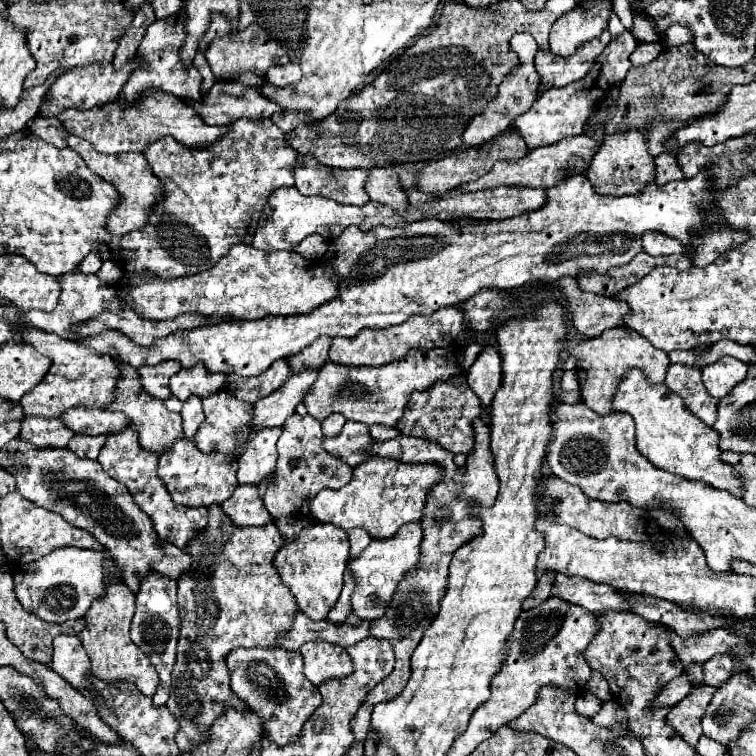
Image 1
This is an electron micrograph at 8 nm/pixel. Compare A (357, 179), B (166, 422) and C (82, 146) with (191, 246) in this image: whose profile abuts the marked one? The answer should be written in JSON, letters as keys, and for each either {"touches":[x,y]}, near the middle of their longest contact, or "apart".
{"A":{"touches":[294,169]},"B":"apart","C":{"touches":[157,202]}}

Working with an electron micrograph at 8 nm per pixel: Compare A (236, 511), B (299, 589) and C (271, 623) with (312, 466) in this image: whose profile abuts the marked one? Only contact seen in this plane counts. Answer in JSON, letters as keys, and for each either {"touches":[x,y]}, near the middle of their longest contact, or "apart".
{"A":{"touches":[268,511]},"B":{"touches":[299,532]},"C":{"touches":[278,530]}}

